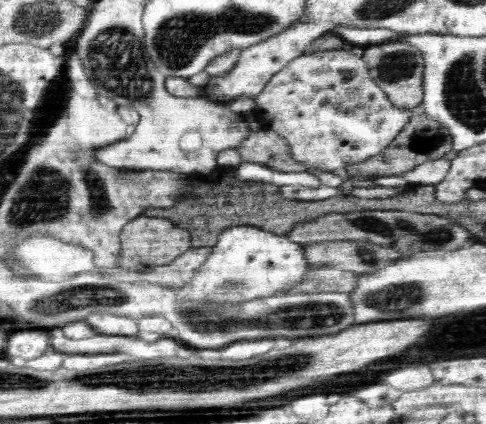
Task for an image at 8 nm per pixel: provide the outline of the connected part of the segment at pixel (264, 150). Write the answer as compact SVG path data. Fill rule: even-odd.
M273 130L250 132L241 145L237 145L242 163L265 163L277 171L305 171L303 163L291 157L289 144Z

